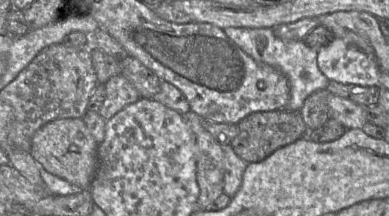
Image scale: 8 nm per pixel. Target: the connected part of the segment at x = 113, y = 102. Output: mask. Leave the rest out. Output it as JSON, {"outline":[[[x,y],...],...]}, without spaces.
{"outline":[[[122,74],[112,76],[106,83],[106,98],[98,111],[101,117],[109,120],[124,107],[139,100],[140,94]]]}

